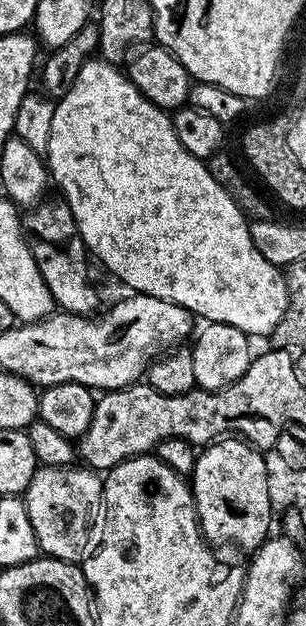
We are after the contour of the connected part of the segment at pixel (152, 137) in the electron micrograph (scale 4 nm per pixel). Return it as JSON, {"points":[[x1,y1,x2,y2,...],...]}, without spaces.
{"points":[[97,56,90,57,79,68,79,74,75,76,75,84,71,84,71,88,56,99,53,108,47,169,55,186,57,182,58,188,65,193,64,205,69,206,75,216,77,232,85,242,86,251,96,261,98,258,123,285,130,286,130,291,179,304,198,319,205,318,201,320,206,323,231,324,231,328,239,328,244,334,250,336,272,335,274,328,279,324,279,320,283,320,289,307,289,289,285,283,285,274,259,254,258,248,255,248,255,244,252,243,245,211,219,185,215,176,211,176,208,165,202,159,191,156,191,152,187,152,187,148,179,144,179,136,175,136,172,117,155,104,151,104,151,100,147,100,143,92,139,92,135,84,130,82,122,71,120,74,117,69,118,67,112,62,106,62]]}

